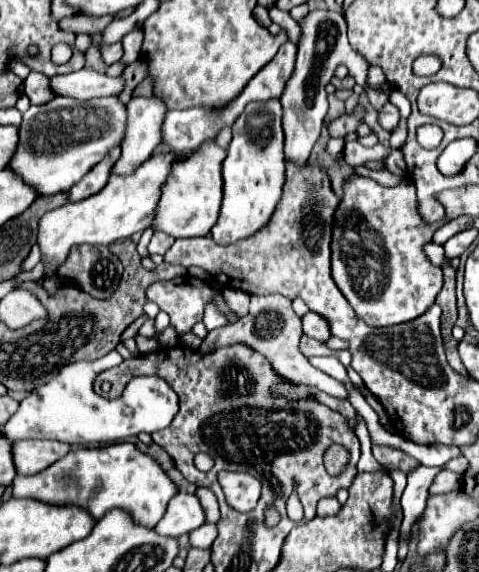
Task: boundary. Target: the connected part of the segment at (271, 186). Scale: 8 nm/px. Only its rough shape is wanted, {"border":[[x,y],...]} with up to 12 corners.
{"border":[[280,100],[232,124],[218,244],[260,230],[284,184]]}

